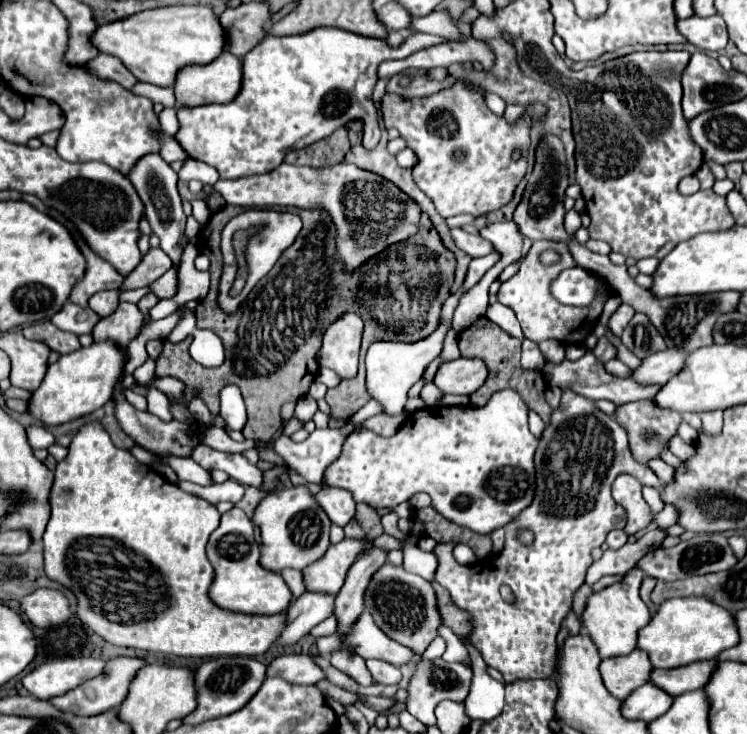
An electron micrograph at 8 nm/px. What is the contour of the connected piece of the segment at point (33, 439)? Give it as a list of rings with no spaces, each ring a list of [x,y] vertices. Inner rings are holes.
[[[30,426],[28,430],[28,440],[30,440],[30,446],[34,450],[40,450],[40,448],[48,448],[54,444],[54,436],[50,434],[48,428],[44,426]]]

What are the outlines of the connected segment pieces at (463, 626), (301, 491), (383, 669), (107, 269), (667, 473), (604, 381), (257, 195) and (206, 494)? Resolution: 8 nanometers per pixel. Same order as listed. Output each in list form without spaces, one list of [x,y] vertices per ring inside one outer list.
[[[434,582],[434,592],[436,592],[436,606],[438,606],[438,612],[442,614],[440,618],[444,620],[444,626],[448,626],[454,634],[460,634],[460,636],[466,636],[468,634],[468,614],[464,614],[462,610],[456,610],[448,598],[448,592],[438,584]]]
[[[292,486],[280,492],[268,494],[254,512],[254,524],[260,524],[262,546],[260,566],[270,572],[282,572],[284,568],[304,570],[320,560],[330,546],[330,520],[326,512],[316,504],[306,486]]]
[[[366,660],[366,666],[378,684],[398,684],[400,682],[400,670],[392,664],[386,664],[382,660]]]
[[[78,242],[78,246],[86,258],[86,270],[84,276],[74,284],[68,300],[78,306],[86,306],[96,292],[118,290],[126,278],[114,266],[110,266],[110,262],[104,262],[100,256],[92,254],[84,242]]]
[[[652,460],[648,466],[654,470],[654,474],[656,474],[664,484],[672,484],[672,482],[674,482],[674,476],[676,476],[676,468],[674,468],[674,466],[666,464],[664,460]]]
[[[588,350],[580,360],[572,362],[572,360],[562,360],[560,364],[554,364],[554,362],[548,362],[544,366],[544,374],[548,376],[548,382],[552,382],[554,386],[558,388],[568,388],[588,400],[600,400],[600,398],[606,398],[606,400],[612,400],[616,406],[624,404],[624,402],[632,402],[632,400],[642,400],[642,398],[654,398],[658,386],[638,386],[636,382],[632,382],[630,378],[614,378],[610,376],[602,362],[598,362],[594,358],[594,354]]]
[[[346,162],[324,168],[280,164],[268,174],[240,180],[218,180],[214,188],[222,194],[226,204],[234,206],[296,206],[328,212],[336,224],[336,252],[348,274],[358,270],[372,256],[384,252],[388,246],[418,234],[420,206],[416,206],[416,202],[394,182]]]
[[[180,480],[178,486],[186,492],[192,492],[192,494],[200,494],[202,498],[208,498],[208,502],[216,504],[220,500],[228,500],[232,504],[240,502],[242,496],[244,496],[244,486],[236,480],[226,480],[222,484],[214,484],[214,486],[198,486],[198,484],[192,484],[192,482]]]

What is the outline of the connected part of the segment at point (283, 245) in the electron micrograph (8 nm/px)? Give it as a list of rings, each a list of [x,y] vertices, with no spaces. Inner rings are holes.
[[[244,212],[236,218],[232,218],[222,232],[236,232],[236,230],[248,230],[248,228],[256,228],[258,232],[252,234],[248,238],[246,244],[246,264],[248,264],[248,276],[246,276],[246,286],[238,294],[232,297],[227,293],[224,294],[223,288],[219,284],[218,306],[224,314],[234,314],[236,308],[240,306],[240,302],[250,294],[250,290],[260,282],[260,278],[264,278],[272,270],[282,252],[292,244],[296,232],[302,230],[302,220],[298,214],[284,214],[284,212],[270,212],[270,214],[256,214],[256,212]]]

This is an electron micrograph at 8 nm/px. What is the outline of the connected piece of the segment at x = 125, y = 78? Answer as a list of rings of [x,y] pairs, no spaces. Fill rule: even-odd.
[[[98,54],[90,62],[86,62],[84,68],[88,70],[88,74],[100,80],[114,80],[124,88],[132,88],[136,84],[136,78],[132,78],[126,66],[116,56],[110,56],[110,54]]]

